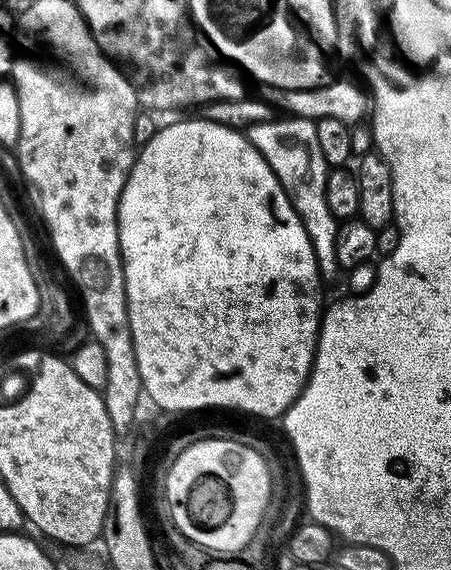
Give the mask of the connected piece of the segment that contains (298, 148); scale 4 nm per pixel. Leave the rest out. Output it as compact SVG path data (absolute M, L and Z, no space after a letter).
M280 115L271 121L258 122L246 129L246 136L252 146L270 163L270 171L282 183L286 195L293 204L294 211L302 221L314 249L317 267L321 278L328 279L341 272L338 259L334 255L337 221L330 215L330 206L326 204L326 179L330 166L318 147L316 122L307 121L305 117Z

